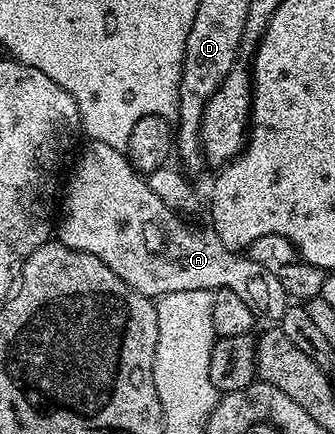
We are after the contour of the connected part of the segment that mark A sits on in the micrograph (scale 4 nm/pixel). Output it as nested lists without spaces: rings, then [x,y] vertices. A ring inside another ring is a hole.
[[[92,141],[86,142],[77,164],[73,167],[73,176],[65,187],[65,200],[59,203],[59,218],[55,223],[56,238],[76,251],[86,251],[111,269],[131,289],[150,297],[179,293],[180,291],[211,291],[220,288],[231,289],[247,304],[247,309],[258,320],[276,320],[277,294],[279,295],[279,277],[277,272],[249,259],[248,254],[234,253],[224,247],[219,237],[211,229],[192,227],[181,215],[163,205],[159,197],[148,187],[146,180],[129,164],[124,150]]]

